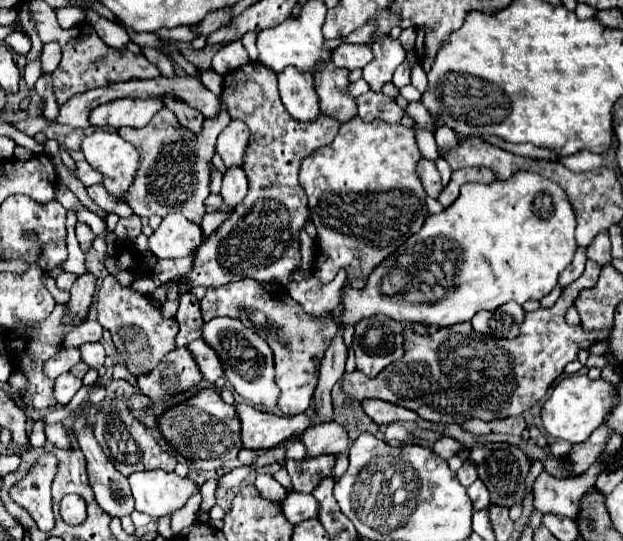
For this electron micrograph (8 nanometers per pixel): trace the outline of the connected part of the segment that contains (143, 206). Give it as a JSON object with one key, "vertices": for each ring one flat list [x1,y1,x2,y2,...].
{"vertices":[[221,104,221,110,215,118,205,118,203,132,193,134,177,124,177,118,171,110,161,108,147,126,119,130,119,136,131,142,141,154,137,180,125,196,125,202,139,218,149,218,153,214,165,218,169,212,181,212,189,222,201,222,205,214,203,202,209,196,209,164,215,152,215,140,229,120,227,108]]}

